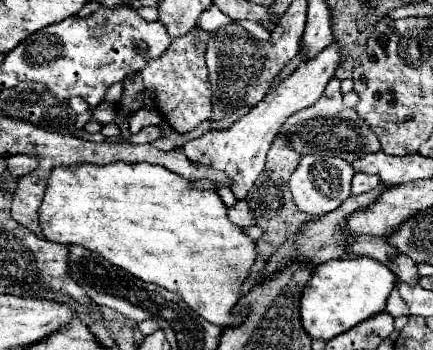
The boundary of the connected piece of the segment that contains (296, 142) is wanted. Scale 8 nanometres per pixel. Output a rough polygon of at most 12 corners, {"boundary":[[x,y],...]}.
{"boundary":[[340,80],[290,116],[282,132],[298,154],[352,164],[380,152],[378,136],[342,102]]}

